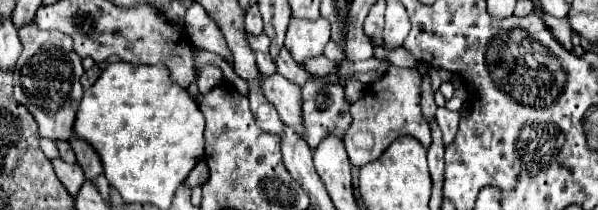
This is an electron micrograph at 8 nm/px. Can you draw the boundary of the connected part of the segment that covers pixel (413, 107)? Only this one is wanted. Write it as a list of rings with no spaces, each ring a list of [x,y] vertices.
[[[389,65],[387,73],[367,87],[363,97],[351,105],[353,123],[343,138],[351,165],[363,167],[365,163],[379,159],[385,147],[389,147],[399,135],[413,135],[425,149],[429,149],[431,133],[419,107],[419,95],[421,75],[415,69],[401,69],[395,65]]]

